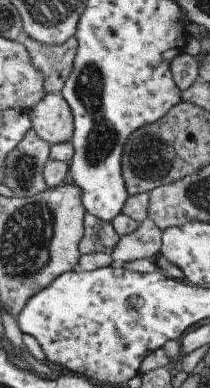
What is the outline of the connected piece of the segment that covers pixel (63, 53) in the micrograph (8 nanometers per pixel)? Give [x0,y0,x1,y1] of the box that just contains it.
[20,33,76,94]

